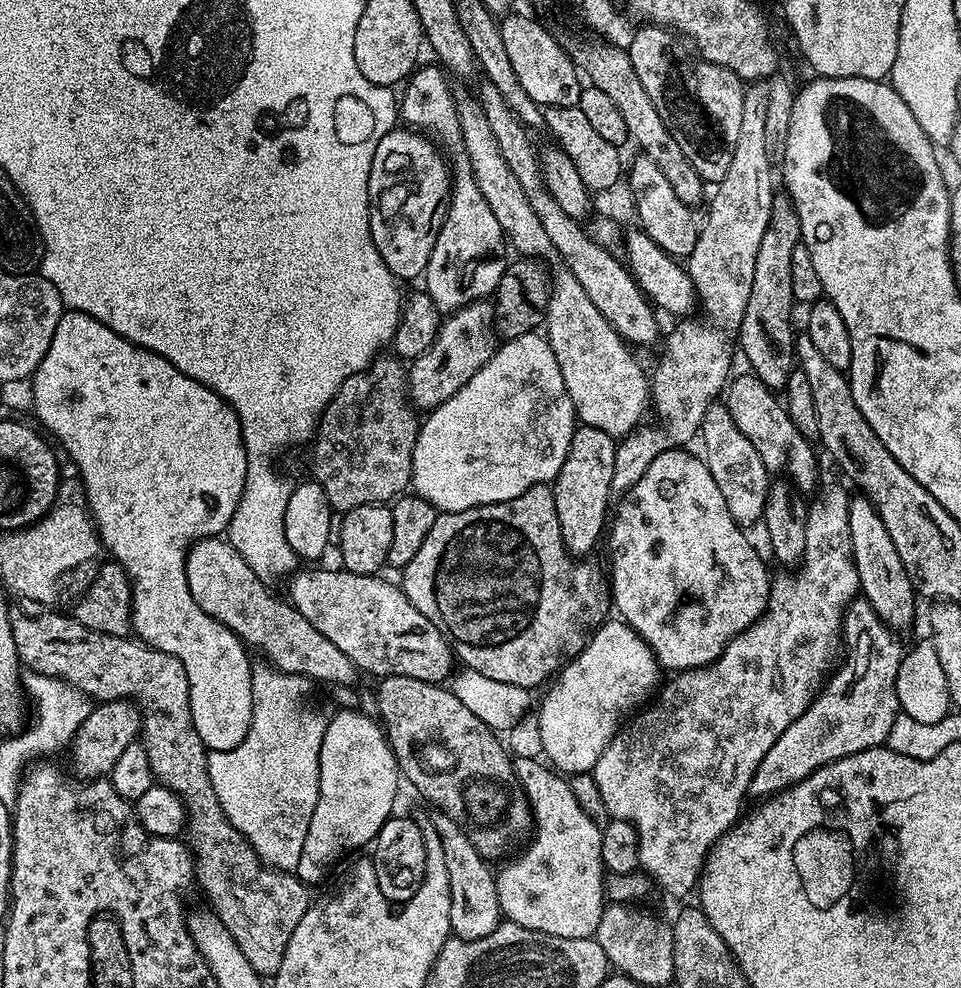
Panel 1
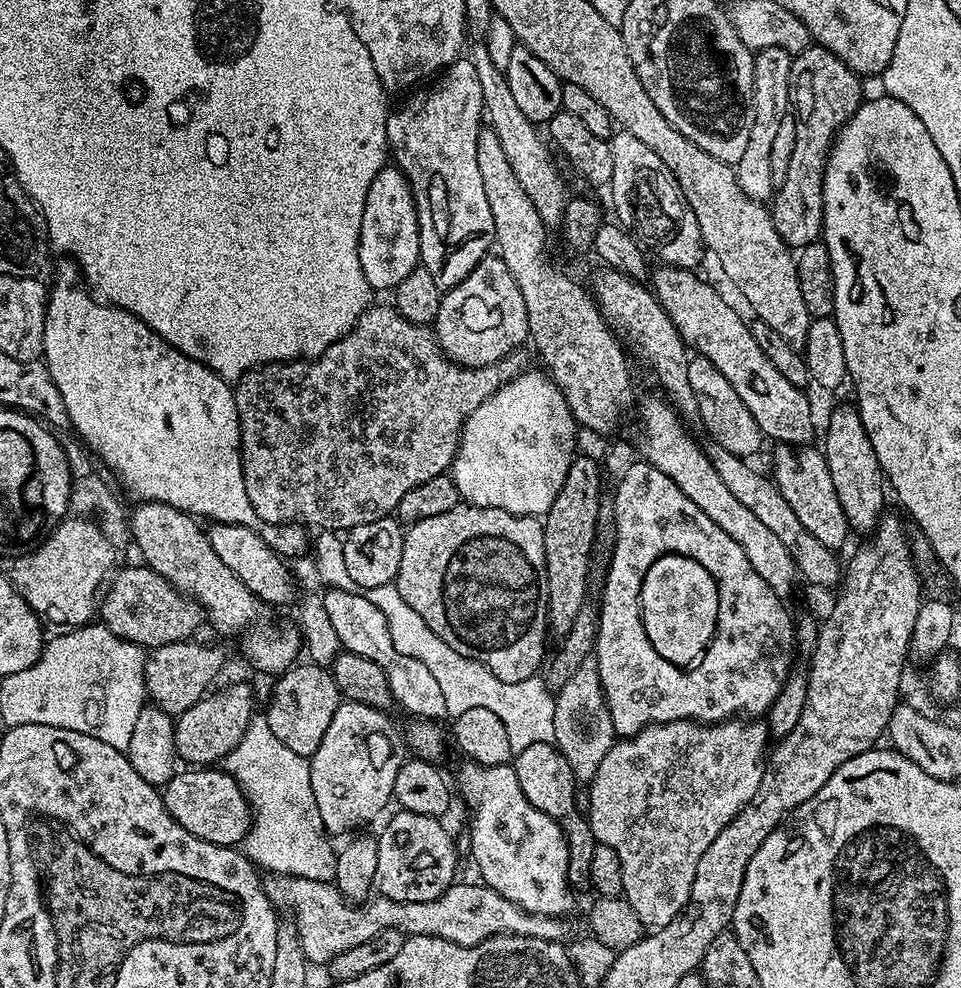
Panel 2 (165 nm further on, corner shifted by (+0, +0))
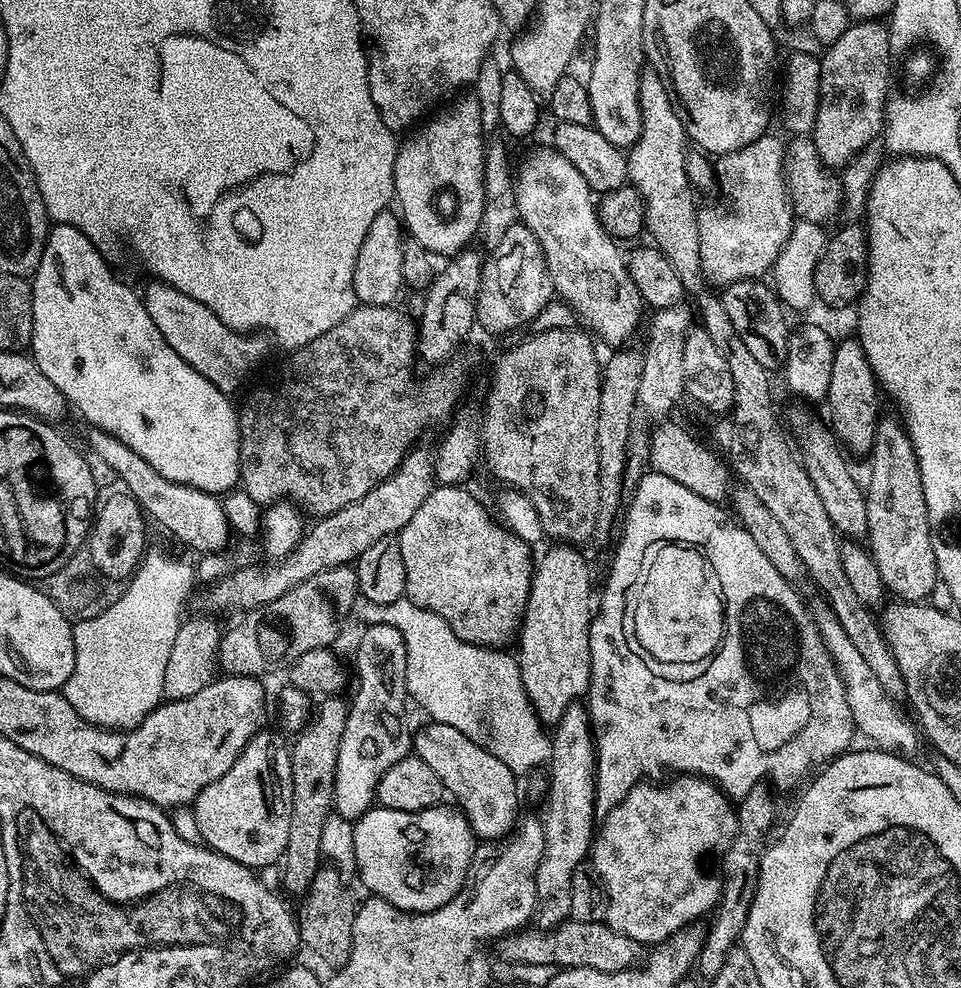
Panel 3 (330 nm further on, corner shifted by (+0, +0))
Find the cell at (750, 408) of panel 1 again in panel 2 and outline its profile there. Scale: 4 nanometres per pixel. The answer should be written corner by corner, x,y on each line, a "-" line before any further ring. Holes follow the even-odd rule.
777,443
773,447
776,449
772,452
770,476
775,480
782,498
790,502
790,510
794,510
798,522
802,522
802,526
806,526
806,530
822,542
822,546
840,550
850,537
848,519
846,514
842,514
842,502
838,502
838,493
834,490
824,453
819,447
812,447

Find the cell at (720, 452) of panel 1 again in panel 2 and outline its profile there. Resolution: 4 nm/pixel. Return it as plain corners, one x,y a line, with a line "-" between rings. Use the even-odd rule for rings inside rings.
693,355
688,362
688,373
690,374
690,390
694,390
694,398
698,398
698,410
700,411
700,422
703,431
726,450
730,450
736,456
752,458
752,455
760,448
762,437
758,422
754,422
754,414
746,410
746,402
738,398
734,386
726,382
722,370
714,366
705,356

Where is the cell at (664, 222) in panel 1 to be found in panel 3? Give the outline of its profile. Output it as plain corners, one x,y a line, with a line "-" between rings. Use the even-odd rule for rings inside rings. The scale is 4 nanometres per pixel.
651,66
645,67
640,74
638,94
640,95
643,128
636,143
629,147
626,152
628,180
644,200
644,228
647,235
652,235
651,243
667,256
670,265
674,266
674,270
677,271
678,278
681,279
683,284
697,285
702,280
698,204
692,201
693,189
688,183
688,175
686,174
686,149
689,147
690,141
684,134
684,127
678,118
678,114
674,114
674,106
666,94
666,86
662,86
662,78

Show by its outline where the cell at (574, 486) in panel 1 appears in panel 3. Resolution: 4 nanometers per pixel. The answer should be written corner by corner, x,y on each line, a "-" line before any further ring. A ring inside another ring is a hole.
552,546
544,557
539,557
532,573
532,585
524,607
524,619
520,621
520,677
532,708
541,724
553,726
559,722
571,704
577,703
587,693
590,682
590,626
594,617
594,592
592,596
592,572
584,561
581,549
576,546

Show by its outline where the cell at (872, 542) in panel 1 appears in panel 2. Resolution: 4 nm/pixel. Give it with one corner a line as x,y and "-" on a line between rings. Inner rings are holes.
848,404
829,414
822,451
830,470
830,478
834,481
834,490
838,493
838,502
842,502
842,514
846,514
848,519
849,529
853,533
871,534
878,526
880,517
886,512
886,477
880,469
878,454
874,454
874,446
870,446
870,438
866,438
866,426
862,426
860,409

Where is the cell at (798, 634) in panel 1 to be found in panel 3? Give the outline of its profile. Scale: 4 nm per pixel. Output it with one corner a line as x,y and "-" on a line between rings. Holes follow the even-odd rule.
687,774
677,775
668,785
663,788
660,782
641,782
610,810
608,815
603,817
601,826
598,828
598,839
591,845
590,862
598,870
598,874
604,883
604,889
608,891
608,919
606,921
609,928
613,928
618,934
626,934
634,938
641,946
655,946
663,944
674,934
678,934
684,928
695,925
699,916
704,916
713,911
716,905
720,903
720,881
721,873
718,869
722,864
724,852
730,846
730,842
736,837
736,809
733,801
725,796
711,780
706,780
702,776
690,776

